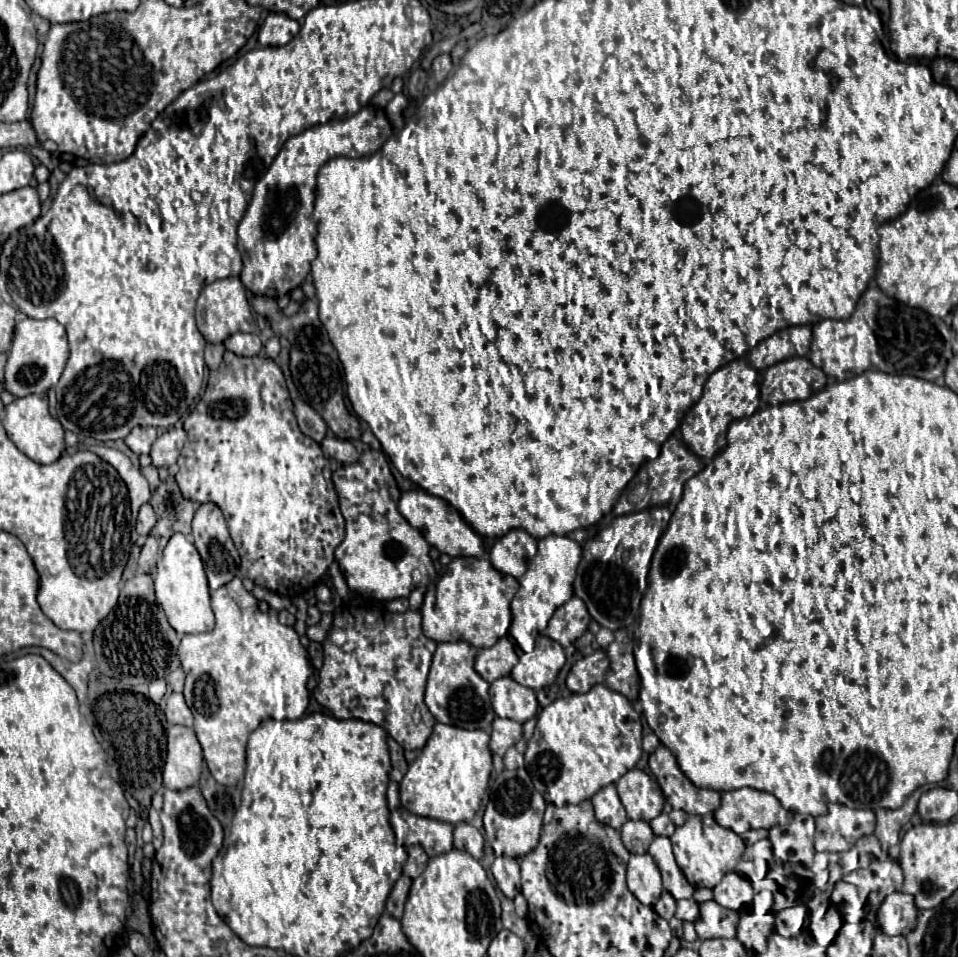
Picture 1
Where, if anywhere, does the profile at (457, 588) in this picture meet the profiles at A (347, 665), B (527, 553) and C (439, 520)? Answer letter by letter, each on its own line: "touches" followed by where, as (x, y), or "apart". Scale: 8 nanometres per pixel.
A: touches (422, 629)
B: touches (499, 570)
C: touches (469, 556)

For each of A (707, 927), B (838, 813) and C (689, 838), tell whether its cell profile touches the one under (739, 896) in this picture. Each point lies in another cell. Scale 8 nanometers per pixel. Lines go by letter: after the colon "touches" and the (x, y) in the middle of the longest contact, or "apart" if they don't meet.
A: touches (721, 904)
B: apart
C: touches (720, 880)

